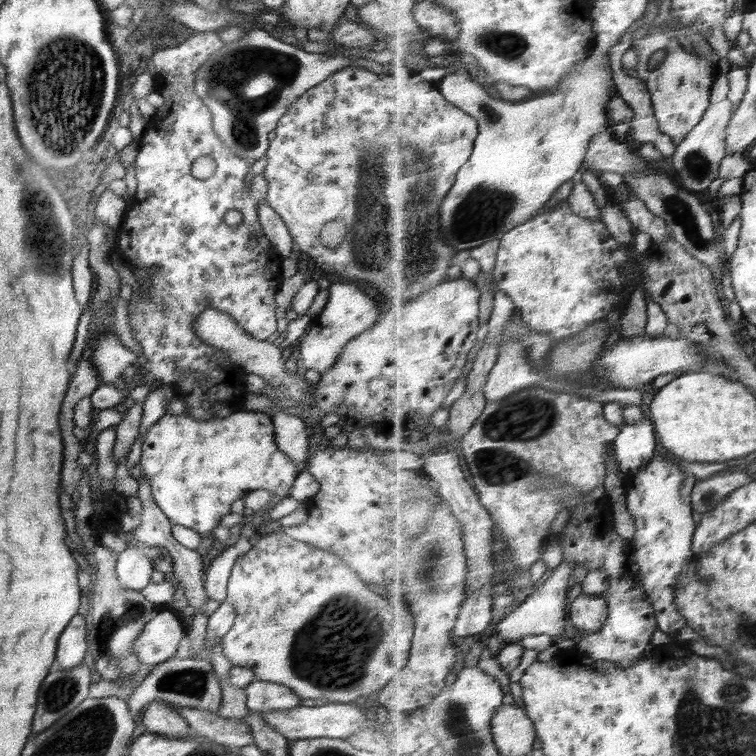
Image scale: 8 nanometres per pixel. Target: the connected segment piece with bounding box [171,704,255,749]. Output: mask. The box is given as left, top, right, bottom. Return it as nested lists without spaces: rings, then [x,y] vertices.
[[[172,705],[179,714],[186,719],[194,734],[200,738],[239,749],[248,744],[255,744],[250,727],[245,721],[234,718],[222,718],[207,712],[190,707]]]

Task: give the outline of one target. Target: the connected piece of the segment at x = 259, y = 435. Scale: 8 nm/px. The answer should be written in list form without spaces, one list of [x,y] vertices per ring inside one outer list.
[[[246,409],[212,420],[194,420],[185,413],[178,416],[164,413],[144,434],[139,461],[150,481],[154,502],[172,523],[205,535],[220,525],[222,517],[231,512],[232,503],[250,490],[268,490],[274,496],[288,497],[298,467],[276,446],[273,428],[269,415]]]

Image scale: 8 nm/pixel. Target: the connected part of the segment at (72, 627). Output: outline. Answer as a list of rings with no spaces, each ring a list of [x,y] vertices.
[[[76,613],[58,637],[55,662],[61,670],[77,668],[84,660],[88,649],[87,626],[85,618]]]

